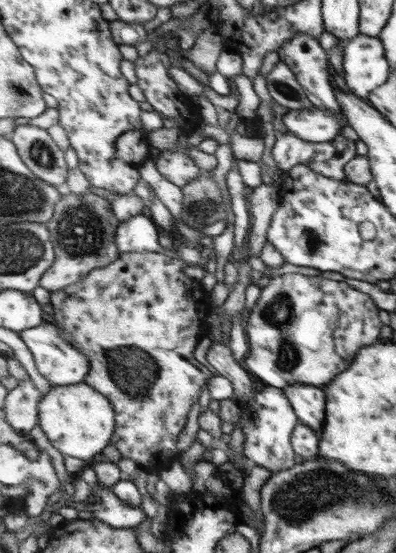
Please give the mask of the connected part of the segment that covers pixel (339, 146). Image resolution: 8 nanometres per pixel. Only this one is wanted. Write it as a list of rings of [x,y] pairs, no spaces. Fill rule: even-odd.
[[[272,98],[271,110],[273,111],[271,120],[275,141],[270,153],[272,160],[276,162],[277,168],[284,173],[292,170],[296,165],[306,165],[312,167],[312,170],[319,171],[320,174],[327,175],[328,178],[347,180],[347,164],[359,156],[356,141],[349,140],[341,133],[330,142],[315,143],[304,140],[296,133],[293,133],[284,123],[284,117],[290,112],[289,108],[278,105],[278,102]]]

